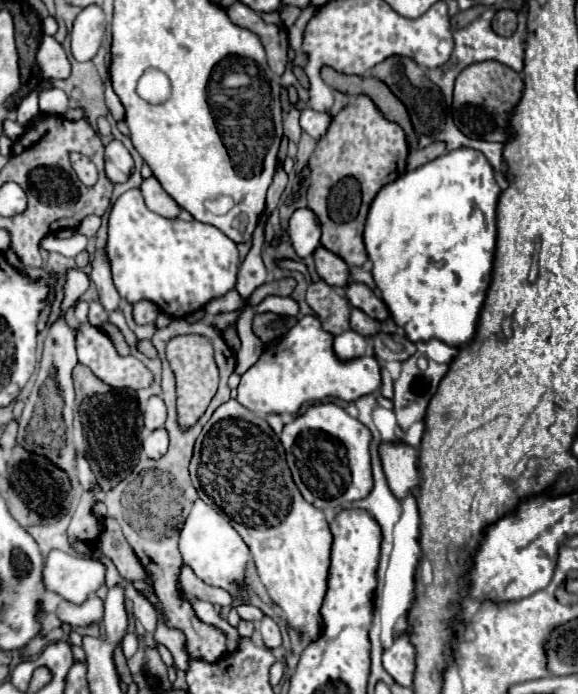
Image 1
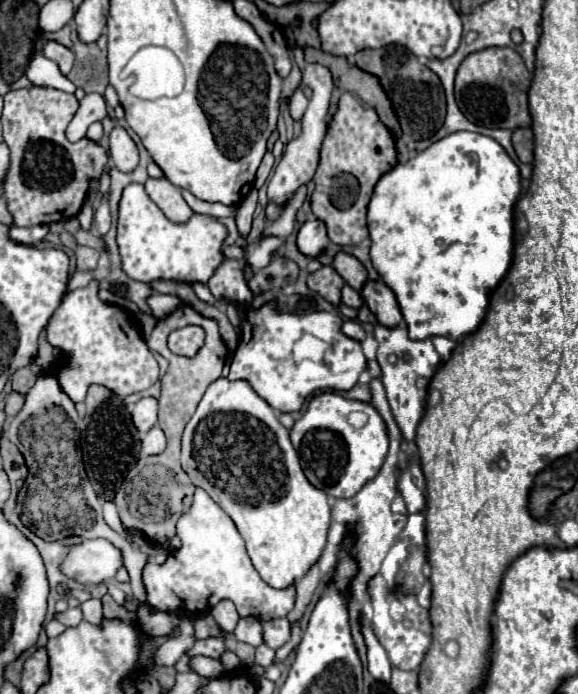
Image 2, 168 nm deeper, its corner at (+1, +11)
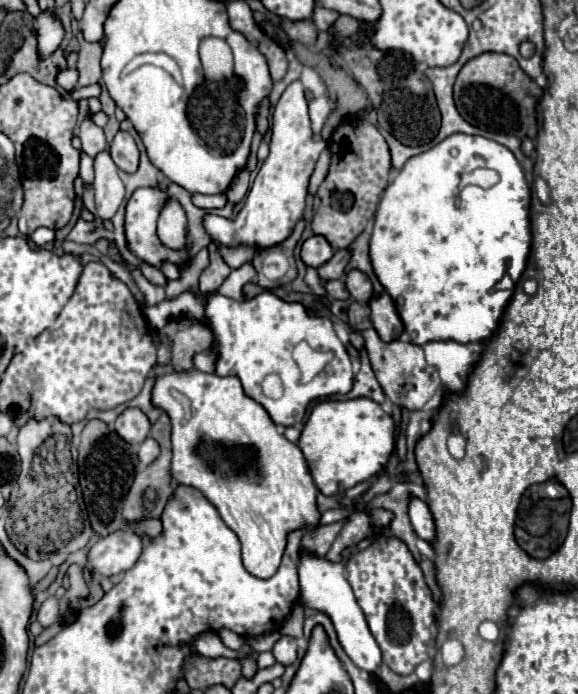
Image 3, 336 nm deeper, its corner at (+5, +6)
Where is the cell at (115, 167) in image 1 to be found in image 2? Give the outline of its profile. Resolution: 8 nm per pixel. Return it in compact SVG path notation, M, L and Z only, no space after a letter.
M122 126L110 132L110 158L120 172L132 172L138 164L138 148Z

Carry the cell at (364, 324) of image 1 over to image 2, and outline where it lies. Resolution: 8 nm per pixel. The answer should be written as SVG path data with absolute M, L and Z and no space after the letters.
M348 284L342 288L342 302L346 306L350 306L350 308L356 308L356 310L360 310L360 306L364 304L362 302L362 296L356 290L352 290Z

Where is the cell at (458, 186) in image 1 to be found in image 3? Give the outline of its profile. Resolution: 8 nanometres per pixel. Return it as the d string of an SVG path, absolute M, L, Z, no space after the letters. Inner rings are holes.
M454 133L430 151L410 157L384 189L374 219L370 259L378 281L394 299L400 317L404 311L402 321L406 333L412 335L412 343L484 343L496 333L496 325L500 325L500 317L512 297L510 289L494 291L494 285L504 275L510 275L514 283L520 279L530 255L530 245L530 187L514 153L486 137ZM478 167L498 171L500 183L490 189L478 185L462 187L460 177Z

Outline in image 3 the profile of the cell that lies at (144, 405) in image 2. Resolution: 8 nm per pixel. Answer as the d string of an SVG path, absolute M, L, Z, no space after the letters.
M126 409L118 415L114 423L114 431L130 445L142 443L150 433L150 421L140 409Z

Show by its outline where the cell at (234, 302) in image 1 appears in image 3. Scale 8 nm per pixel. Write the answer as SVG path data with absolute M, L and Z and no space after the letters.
M208 243L208 253L210 265L200 275L200 291L216 291L222 285L222 281L230 275L230 267L224 263L216 243Z

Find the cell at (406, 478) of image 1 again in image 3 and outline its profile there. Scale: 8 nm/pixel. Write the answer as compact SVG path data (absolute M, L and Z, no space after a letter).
M420 499L410 501L410 521L416 531L416 535L428 543L436 539L436 527L434 527L434 517L428 509L428 505Z

